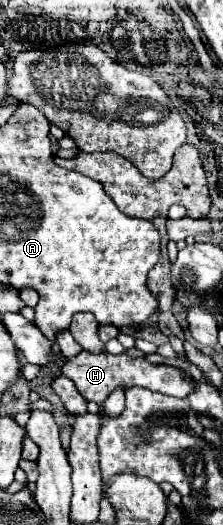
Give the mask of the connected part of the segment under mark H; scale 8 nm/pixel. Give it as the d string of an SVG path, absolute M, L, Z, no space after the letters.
M81 351L77 357L73 357L73 359L69 359L65 363L61 373L75 383L77 391L87 401L95 401L99 405L119 385L127 385L127 387L139 385L139 387L145 387L145 389L151 389L151 391L159 391L159 393L165 393L165 395L173 395L173 397L179 397L179 399L183 399L191 391L195 391L195 385L177 367L155 365L155 363L145 361L145 359L135 359L135 357L129 357L129 355L111 355L107 351L101 351L97 355L93 355L89 351Z

